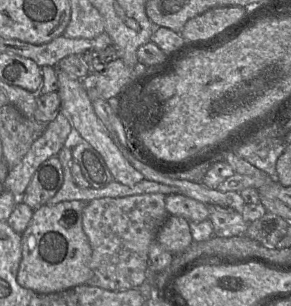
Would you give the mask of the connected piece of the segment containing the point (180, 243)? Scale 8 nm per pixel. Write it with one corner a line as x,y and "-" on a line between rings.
169,215
160,228
156,241
172,254
184,252
193,242
189,221
181,216

